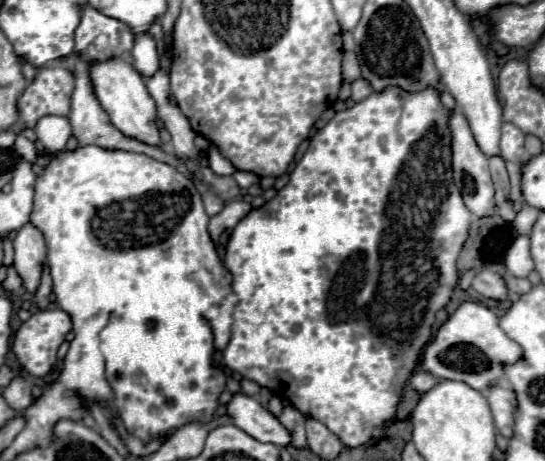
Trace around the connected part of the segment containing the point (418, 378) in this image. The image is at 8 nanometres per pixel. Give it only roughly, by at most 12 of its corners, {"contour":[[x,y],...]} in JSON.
{"contour":[[415,371],[409,389],[429,391],[439,379],[427,371]]}

